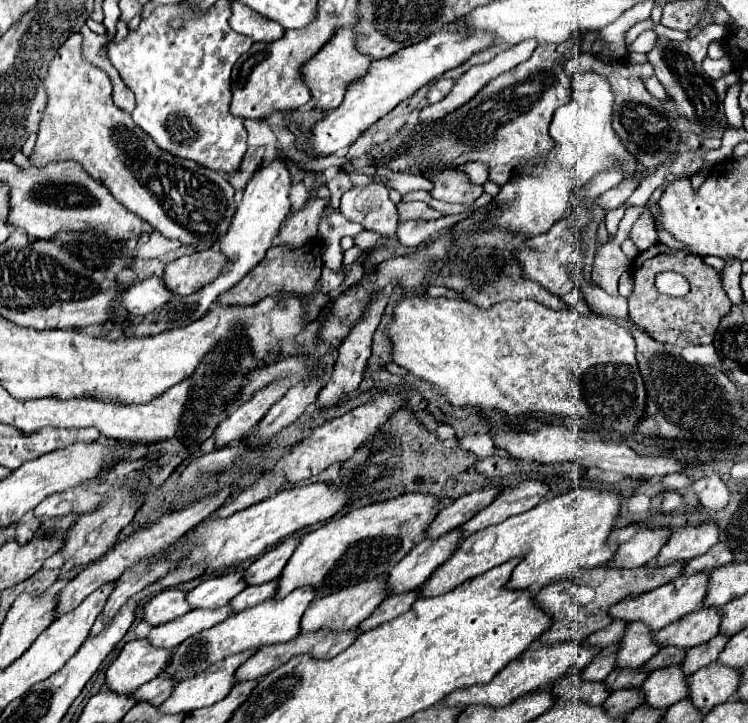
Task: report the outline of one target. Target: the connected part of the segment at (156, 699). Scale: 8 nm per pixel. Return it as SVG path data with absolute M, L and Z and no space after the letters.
M162 673L156 679L144 683L140 689L136 689L132 697L136 701L148 701L152 705L162 705L172 695L174 685L178 685L178 681L172 681L172 677L164 677Z

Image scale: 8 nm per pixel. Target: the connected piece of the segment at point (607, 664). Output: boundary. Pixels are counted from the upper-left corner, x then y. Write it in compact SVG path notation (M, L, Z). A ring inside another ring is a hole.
M616 645L604 647L588 667L582 669L584 681L604 681L616 669Z

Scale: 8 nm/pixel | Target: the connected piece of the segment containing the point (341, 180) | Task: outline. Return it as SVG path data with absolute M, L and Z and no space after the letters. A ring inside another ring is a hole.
M340 169L340 171L338 171L326 185L328 185L328 189L330 189L330 205L332 205L334 209L338 209L342 193L346 193L346 189L352 187L352 181L350 181L348 171Z

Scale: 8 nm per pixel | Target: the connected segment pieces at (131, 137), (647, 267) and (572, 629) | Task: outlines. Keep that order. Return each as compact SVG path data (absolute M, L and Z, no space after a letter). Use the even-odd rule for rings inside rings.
M74 33L58 49L48 67L46 111L38 125L38 139L30 153L34 167L44 167L52 161L78 161L92 177L102 181L110 193L132 213L150 223L168 239L178 239L184 245L204 245L220 239L234 217L234 189L218 173L200 163L172 157L162 151L144 131L124 113L124 133L76 133L86 119L104 113L106 119L116 111L112 105L112 85L107 73L84 60L83 36Z
M662 243L642 251L640 265L638 257L634 259L632 277L634 277L634 289L628 297L630 319L660 343L672 343L680 347L712 343L720 319L732 309L732 303L720 285L720 275L716 269L708 267L701 257L684 255L684 251L674 251ZM658 271L676 271L684 275L690 283L690 293L686 297L662 301L660 293L654 287L654 277Z
M604 563L592 569L578 569L574 579L560 579L542 587L542 591L536 595L536 603L540 605L540 609L552 615L554 625L538 639L538 643L550 645L550 643L568 641L568 639L584 641L594 631L604 629L606 625L612 623L612 617L608 617L608 609L612 605L616 605L628 595L640 595L676 579L678 575L682 575L684 565L686 563L670 565L668 569L656 569L656 573L652 573L648 565L636 567L636 569L618 569L618 567L612 567L610 563Z

